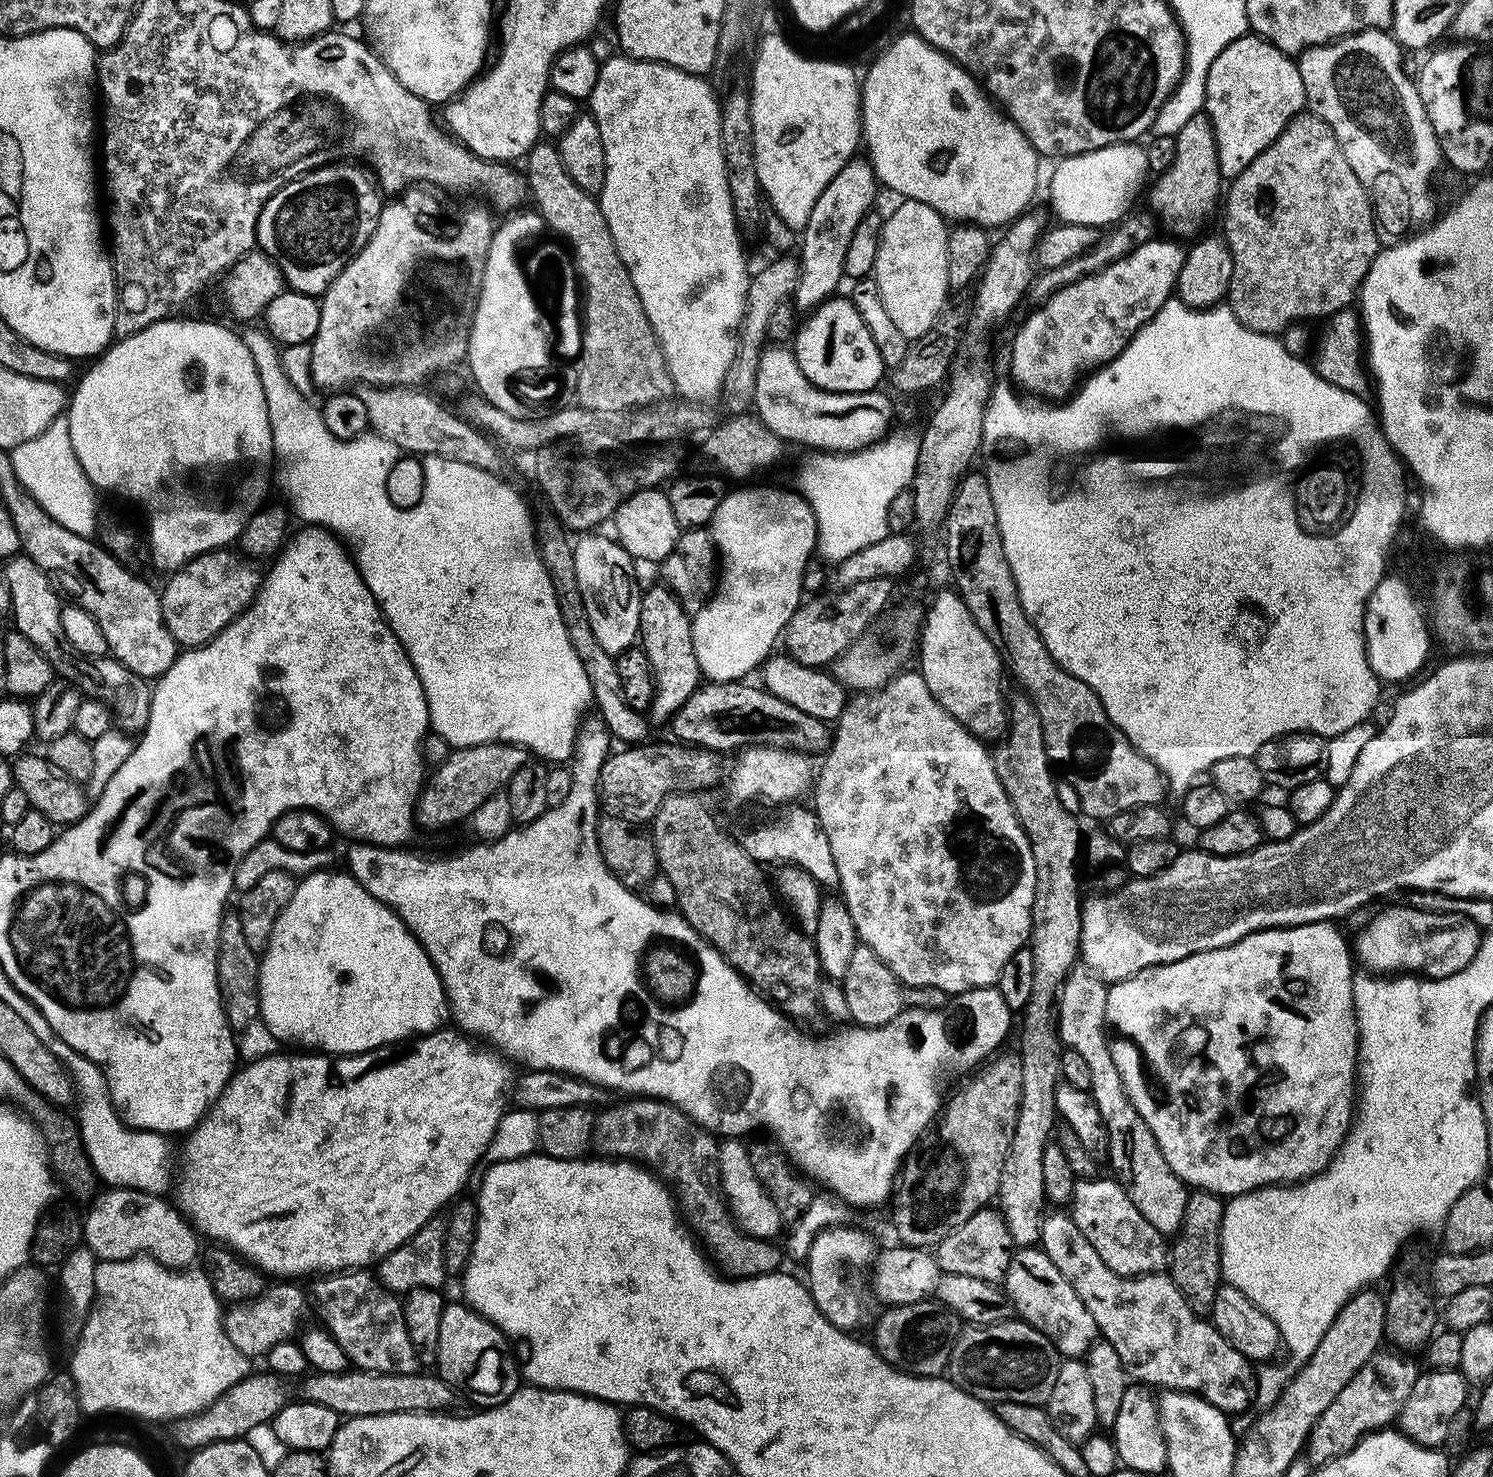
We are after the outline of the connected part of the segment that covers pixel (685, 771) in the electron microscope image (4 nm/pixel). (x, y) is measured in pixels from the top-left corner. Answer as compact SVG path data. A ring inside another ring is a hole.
M671 742L672 744L644 744L641 746L624 746L619 750L621 752L613 751L611 755L609 755L608 760L602 766L602 770L600 771L600 786L599 786L599 794L600 794L600 803L602 805L603 811L610 816L617 816L618 818L626 818L626 822L630 822L631 824L639 824L641 826L647 825L656 815L658 814L658 810L662 806L662 802L667 798L667 796L671 796L674 792L694 792L699 793L701 791L700 788L712 788L716 783L721 783L722 777L726 772L726 764L723 764L721 753L712 752L709 748L694 748L687 744L682 744L679 742Z

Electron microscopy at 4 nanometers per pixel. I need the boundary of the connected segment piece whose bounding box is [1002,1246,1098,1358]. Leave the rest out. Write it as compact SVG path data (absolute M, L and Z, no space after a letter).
M1020 1246L1013 1251L1002 1287L1008 1293L1015 1315L1043 1334L1061 1357L1082 1358L1098 1338L1090 1310L1074 1294L1074 1286L1062 1278L1062 1270L1039 1247Z

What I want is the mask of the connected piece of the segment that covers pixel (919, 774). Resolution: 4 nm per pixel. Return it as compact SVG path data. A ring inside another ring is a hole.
M901 671L883 688L867 694L856 694L849 699L839 720L834 724L832 744L823 753L824 765L819 765L814 781L814 811L826 838L830 842L830 854L834 854L834 866L838 866L839 895L850 910L850 918L856 927L859 943L870 946L878 958L898 977L901 985L912 988L937 988L940 992L959 994L975 988L991 988L1000 977L1002 966L1019 948L1029 943L1032 934L1032 907L1036 893L1036 867L1034 850L1026 838L1026 830L1018 822L1014 806L1002 786L992 761L992 752L985 741L971 736L926 690L926 682L919 671Z

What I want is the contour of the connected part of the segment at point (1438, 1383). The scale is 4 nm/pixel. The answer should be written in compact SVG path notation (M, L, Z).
M1455 1368L1421 1371L1414 1382L1414 1390L1410 1390L1410 1398L1406 1398L1406 1406L1402 1406L1400 1411L1399 1431L1418 1446L1433 1450L1443 1449L1443 1444L1452 1432L1456 1415L1463 1410L1464 1403L1468 1400L1468 1391L1468 1379Z

